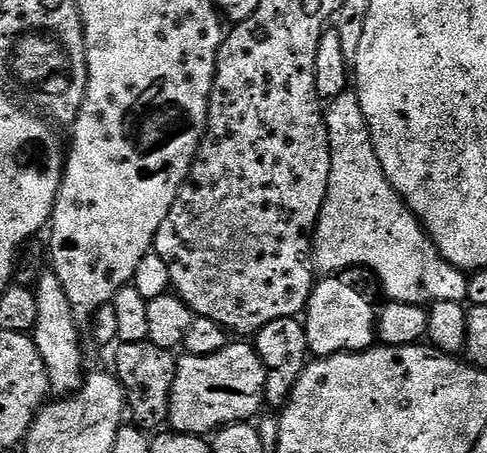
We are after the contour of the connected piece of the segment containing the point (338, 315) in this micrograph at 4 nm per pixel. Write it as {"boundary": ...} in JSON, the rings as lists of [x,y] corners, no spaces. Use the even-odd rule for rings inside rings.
{"boundary":[[[322,278],[310,291],[310,301],[306,304],[304,327],[306,329],[306,346],[309,355],[314,358],[334,356],[337,352],[362,352],[376,344],[376,308],[358,288],[353,288],[346,278]]]}

